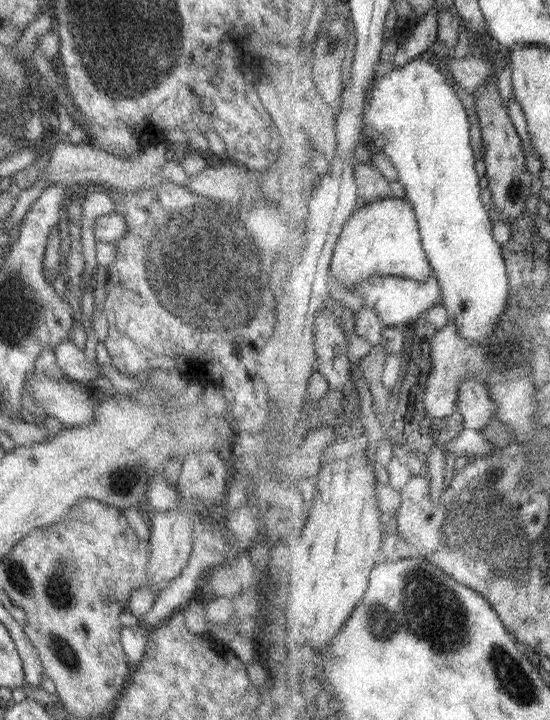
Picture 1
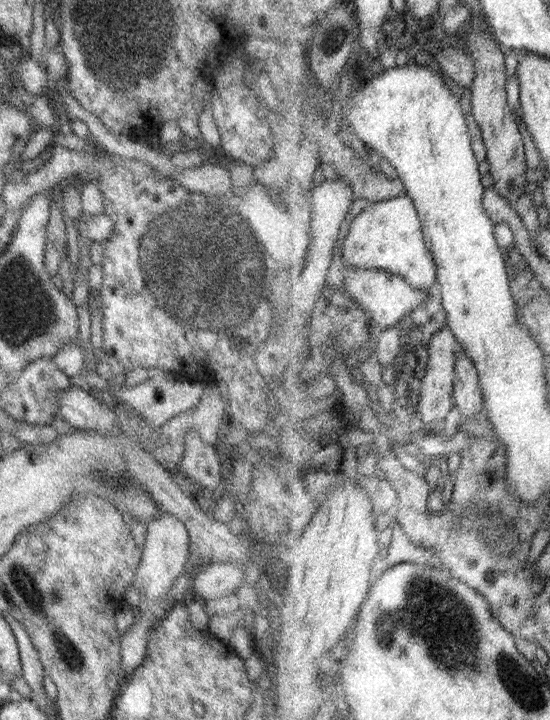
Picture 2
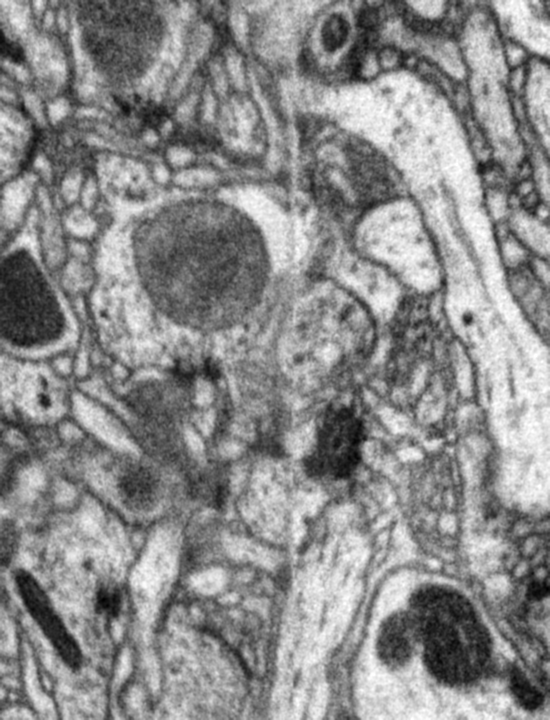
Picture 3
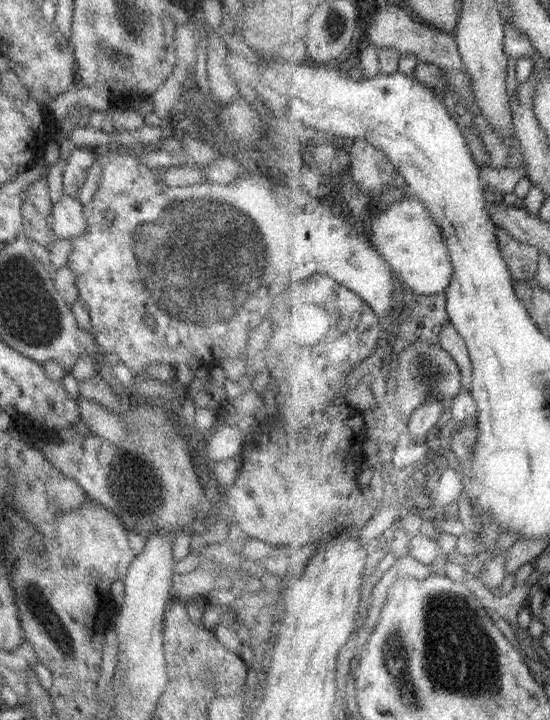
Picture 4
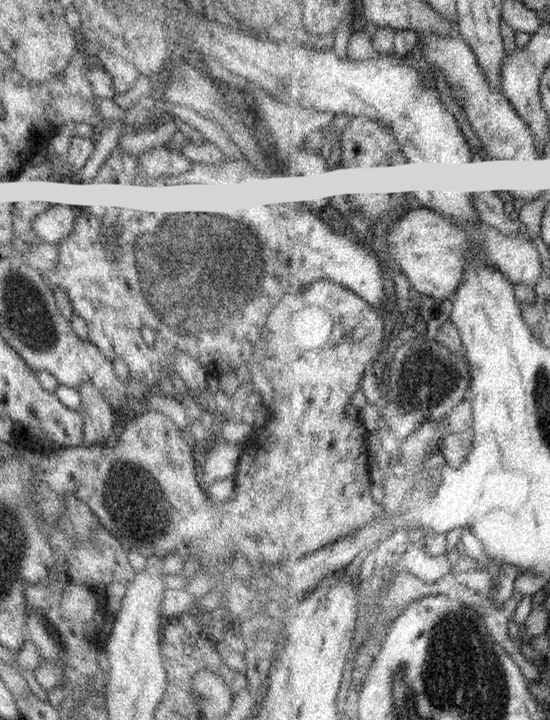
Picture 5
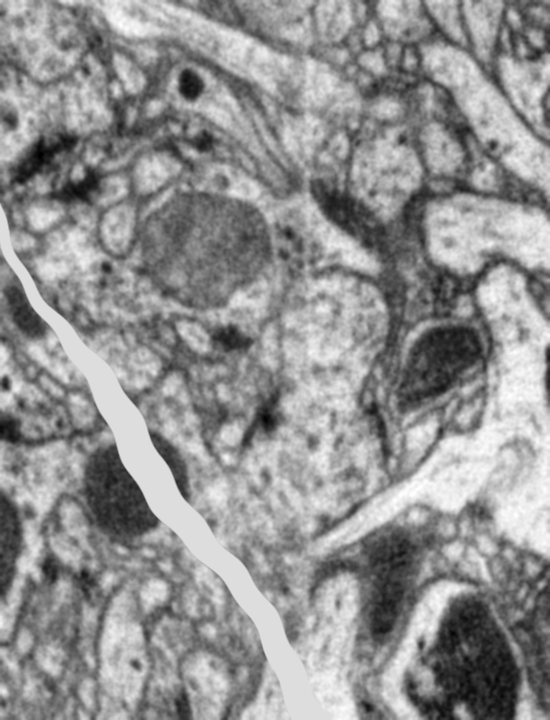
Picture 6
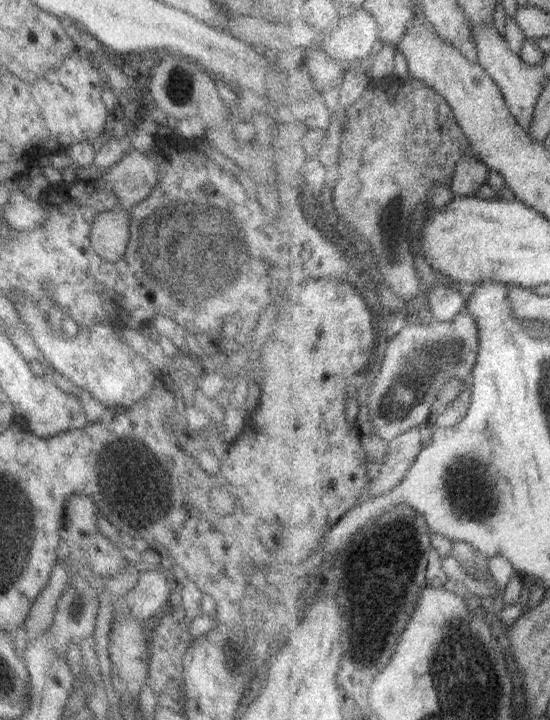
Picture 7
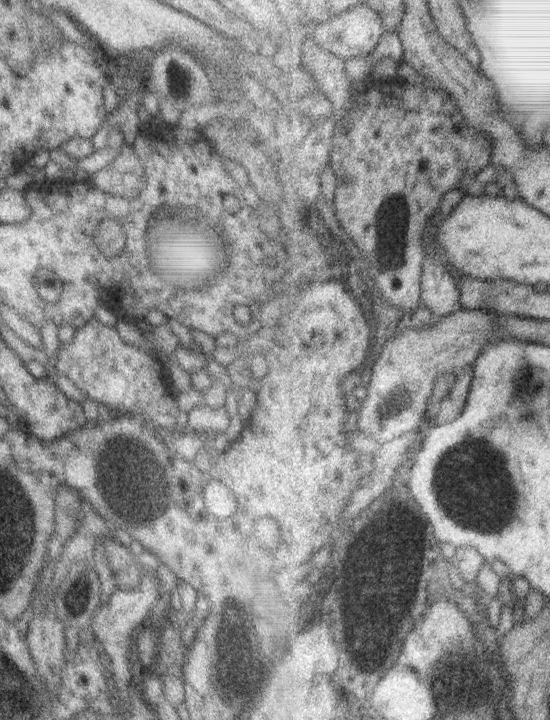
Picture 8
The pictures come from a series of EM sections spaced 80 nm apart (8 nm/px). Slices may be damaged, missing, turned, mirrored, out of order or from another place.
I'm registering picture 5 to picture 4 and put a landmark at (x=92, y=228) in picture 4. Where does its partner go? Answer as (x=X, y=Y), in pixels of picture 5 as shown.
(x=92, y=236)

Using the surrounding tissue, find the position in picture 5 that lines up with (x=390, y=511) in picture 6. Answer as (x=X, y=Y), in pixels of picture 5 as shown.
(x=377, y=533)

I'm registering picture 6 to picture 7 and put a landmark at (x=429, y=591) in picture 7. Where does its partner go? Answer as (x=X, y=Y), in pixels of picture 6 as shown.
(x=441, y=584)

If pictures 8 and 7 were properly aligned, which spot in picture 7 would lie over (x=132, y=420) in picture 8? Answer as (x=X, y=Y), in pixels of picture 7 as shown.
(x=132, y=420)

